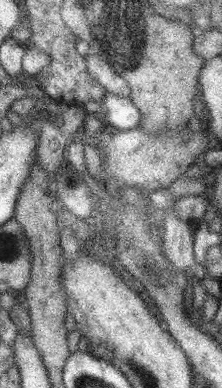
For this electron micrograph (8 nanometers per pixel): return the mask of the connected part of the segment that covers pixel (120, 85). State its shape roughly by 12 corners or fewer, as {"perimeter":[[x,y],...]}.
{"perimeter":[[87,53],[85,70],[106,93],[129,97],[129,83],[101,57]]}

